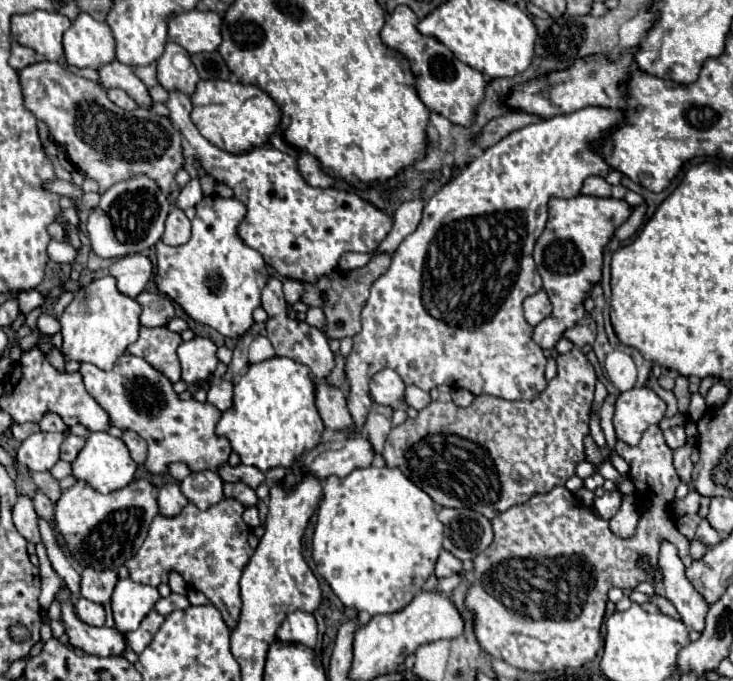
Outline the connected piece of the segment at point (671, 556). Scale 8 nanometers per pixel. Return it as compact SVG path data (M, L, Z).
M662 541L660 547L660 569L664 573L664 597L676 607L680 619L690 629L700 633L704 629L708 605L688 581L684 563L680 561L674 545L670 545L668 541Z

